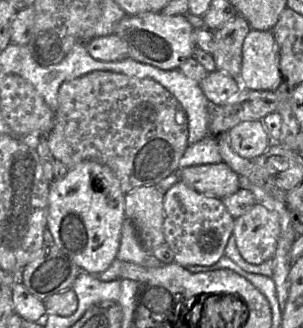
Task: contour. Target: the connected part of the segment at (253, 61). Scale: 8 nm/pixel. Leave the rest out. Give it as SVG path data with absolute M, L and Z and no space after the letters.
M251 29L243 42L238 79L250 90L276 91L283 81L279 60L279 48L272 32Z

